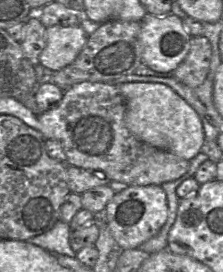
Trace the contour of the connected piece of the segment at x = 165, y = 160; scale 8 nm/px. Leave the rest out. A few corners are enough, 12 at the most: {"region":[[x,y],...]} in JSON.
{"region":[[82,82],[38,116],[67,165],[161,186],[190,161],[135,138],[118,86]]}

